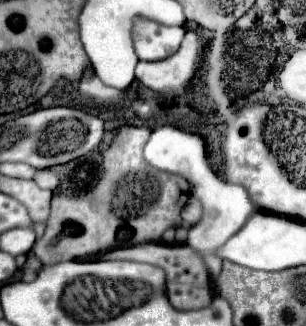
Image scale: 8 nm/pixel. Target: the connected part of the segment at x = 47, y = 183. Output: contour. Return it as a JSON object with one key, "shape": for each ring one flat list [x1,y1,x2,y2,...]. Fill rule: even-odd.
{"shape":[[44,168,44,170,36,170,34,182,38,182,38,186,42,186,46,190,54,190,58,186,58,176,52,170]]}

